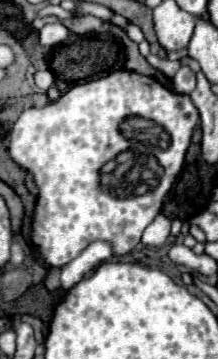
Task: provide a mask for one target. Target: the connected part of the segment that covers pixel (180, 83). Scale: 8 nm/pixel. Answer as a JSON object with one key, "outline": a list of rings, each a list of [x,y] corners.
{"outline":[[[181,66],[177,70],[177,74],[173,76],[173,86],[181,94],[191,94],[193,88],[195,88],[195,72],[187,66]]]}

